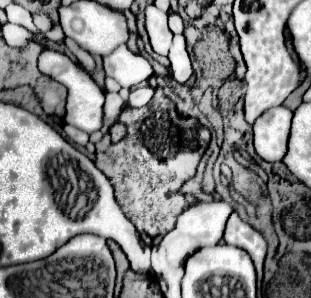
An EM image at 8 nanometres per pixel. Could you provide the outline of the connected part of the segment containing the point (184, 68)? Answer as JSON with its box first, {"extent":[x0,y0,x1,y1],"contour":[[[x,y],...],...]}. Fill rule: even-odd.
{"extent":[168,36,194,84],"contour":[[[176,36],[168,58],[170,58],[172,78],[180,84],[186,84],[190,80],[190,76],[194,74],[194,70],[192,70],[192,62],[190,62],[190,56],[188,56],[188,50],[186,50],[184,36]]]}

